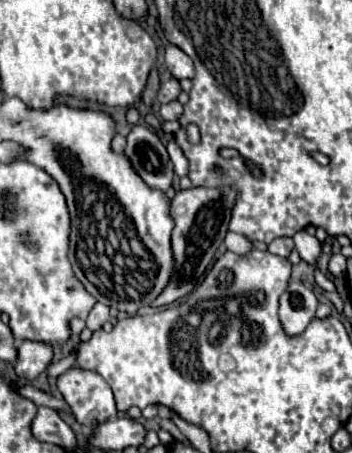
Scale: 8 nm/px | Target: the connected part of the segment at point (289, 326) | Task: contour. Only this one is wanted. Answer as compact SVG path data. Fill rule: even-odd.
M290 281L286 293L280 297L280 323L288 337L300 335L314 319L318 299L312 289L302 283Z

